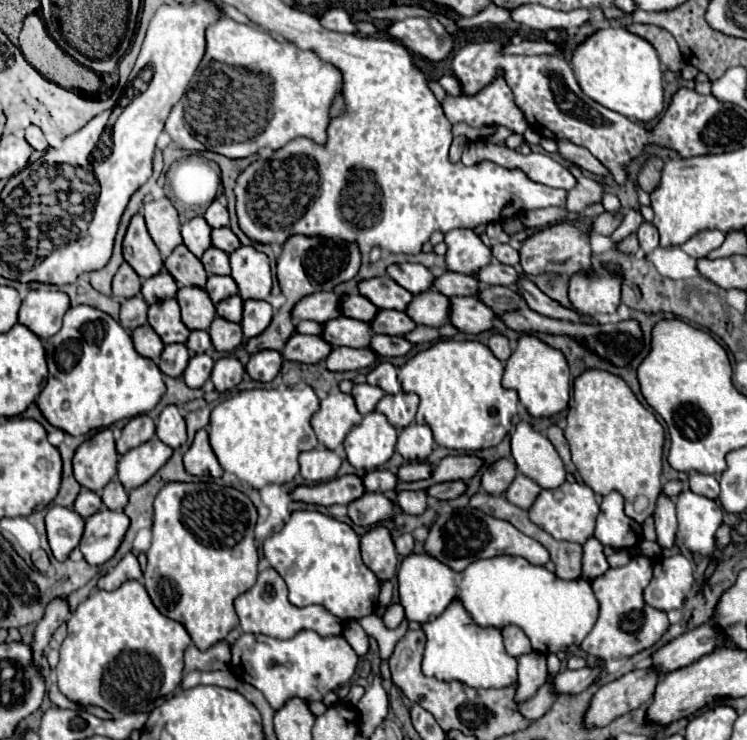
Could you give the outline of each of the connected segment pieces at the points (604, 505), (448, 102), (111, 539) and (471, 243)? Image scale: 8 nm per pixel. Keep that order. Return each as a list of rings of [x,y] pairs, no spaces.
[[[610,493],[600,501],[600,515],[596,519],[594,537],[612,549],[628,549],[642,541],[642,529],[636,531],[638,523],[624,513],[624,499],[620,493]]]
[[[496,77],[490,85],[486,85],[482,91],[478,91],[476,95],[462,95],[462,97],[452,97],[448,95],[442,101],[444,113],[452,123],[468,123],[470,127],[486,127],[486,125],[504,125],[520,135],[524,135],[524,131],[528,129],[528,123],[524,119],[524,115],[520,113],[520,109],[516,109],[514,97],[512,97],[512,89],[508,87],[508,83],[504,81],[504,77]]]
[[[100,509],[86,521],[84,537],[80,541],[80,551],[90,565],[102,565],[114,557],[118,551],[130,519],[124,511]]]
[[[470,229],[448,231],[444,235],[444,243],[448,245],[448,251],[446,251],[446,269],[448,271],[456,271],[456,273],[464,273],[464,275],[474,275],[474,273],[478,273],[482,267],[486,267],[492,261],[490,247],[486,247],[482,243],[482,239],[474,231],[470,231]]]

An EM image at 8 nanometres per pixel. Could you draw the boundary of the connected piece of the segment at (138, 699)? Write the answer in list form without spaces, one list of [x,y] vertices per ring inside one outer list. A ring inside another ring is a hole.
[[[126,581],[122,587],[118,587],[116,591],[98,591],[94,595],[90,595],[86,601],[82,601],[78,605],[78,609],[72,613],[70,621],[68,621],[68,637],[64,639],[64,643],[60,645],[60,661],[58,661],[58,667],[56,667],[56,675],[58,675],[58,689],[70,699],[70,701],[76,701],[76,703],[82,703],[82,705],[92,705],[92,707],[102,707],[106,709],[108,713],[112,715],[120,715],[120,713],[138,713],[138,711],[150,711],[150,705],[154,705],[154,699],[158,697],[166,697],[168,693],[172,693],[178,685],[180,685],[180,679],[182,679],[182,669],[184,669],[184,649],[192,643],[188,631],[184,629],[184,625],[180,625],[178,621],[172,621],[168,617],[164,617],[156,607],[154,603],[150,601],[144,585],[140,581]]]

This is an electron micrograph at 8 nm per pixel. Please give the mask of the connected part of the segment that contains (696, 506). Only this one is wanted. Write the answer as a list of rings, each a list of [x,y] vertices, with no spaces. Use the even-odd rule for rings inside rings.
[[[682,491],[676,497],[678,543],[690,553],[710,557],[716,553],[716,531],[722,525],[722,509],[716,501]]]

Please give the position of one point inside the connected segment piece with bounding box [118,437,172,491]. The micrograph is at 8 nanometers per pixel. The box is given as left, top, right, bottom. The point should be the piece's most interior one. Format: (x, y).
(139, 464)

